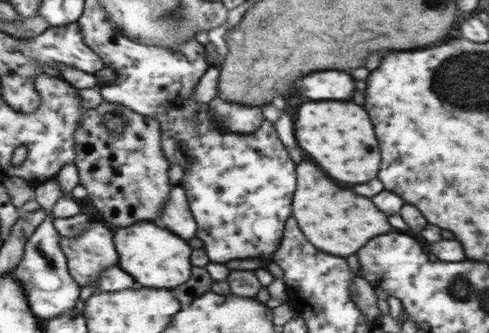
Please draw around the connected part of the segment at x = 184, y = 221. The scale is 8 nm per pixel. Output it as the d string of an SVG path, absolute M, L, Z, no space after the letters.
M178 185L172 187L168 204L158 222L180 238L190 240L195 237L198 227L191 215L190 203L183 187Z

